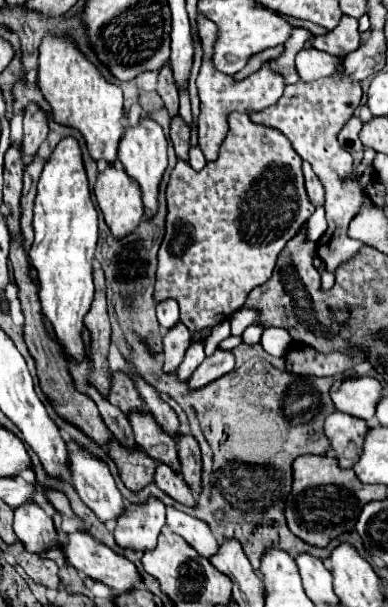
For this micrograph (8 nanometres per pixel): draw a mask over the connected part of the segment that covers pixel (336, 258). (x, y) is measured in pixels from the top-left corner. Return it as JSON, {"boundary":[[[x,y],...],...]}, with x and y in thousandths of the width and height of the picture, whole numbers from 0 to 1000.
{"boundary":[[[881,109],[845,125],[825,129],[809,135],[763,135],[753,142],[737,142],[727,161],[706,171],[680,178],[675,185],[649,185],[644,198],[665,201],[691,211],[722,214],[763,247],[763,254],[804,270],[804,280],[825,293],[840,313],[840,362],[845,362],[845,379],[835,389],[820,395],[820,418],[840,432],[840,445],[866,448],[866,442],[907,425],[928,405],[938,405],[923,395],[897,392],[892,379],[902,362],[923,353],[933,333],[938,333],[938,316],[923,303],[923,297],[892,297],[907,283],[907,257],[881,247],[871,237],[871,221],[887,211],[887,204],[907,194],[912,181],[928,175],[933,161],[933,145],[918,132],[897,129],[881,119]]]}

